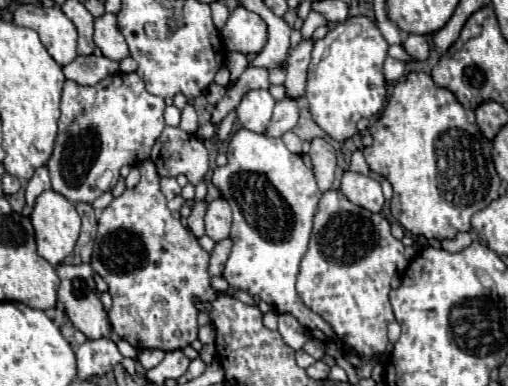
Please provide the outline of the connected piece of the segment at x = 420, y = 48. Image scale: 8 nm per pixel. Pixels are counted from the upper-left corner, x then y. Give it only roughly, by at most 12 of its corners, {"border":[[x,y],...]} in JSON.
{"border":[[409,35],[403,41],[407,55],[415,61],[429,57],[425,35]]}

